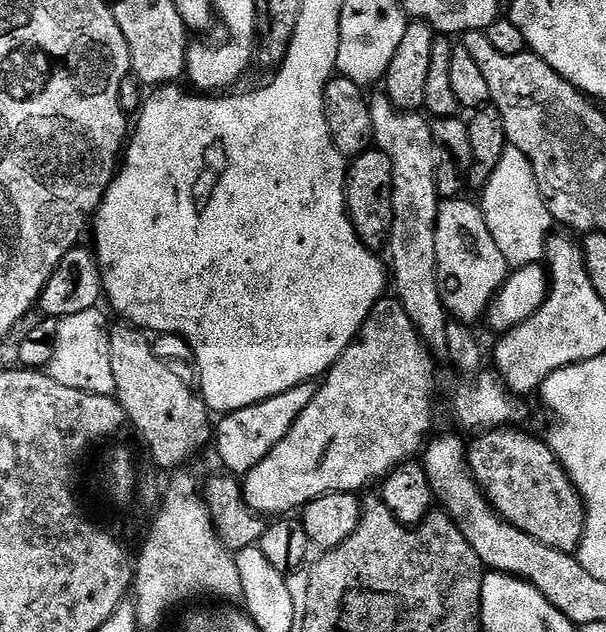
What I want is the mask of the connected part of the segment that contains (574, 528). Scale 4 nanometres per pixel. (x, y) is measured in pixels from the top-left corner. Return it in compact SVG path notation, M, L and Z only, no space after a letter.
M517 426L495 427L492 431L481 432L469 440L466 462L470 464L470 474L482 488L483 495L489 499L494 510L506 522L516 529L528 533L528 537L536 537L536 541L544 541L552 549L560 549L571 553L577 552L582 535L586 532L586 506L582 504L582 495L575 489L573 481L562 468L562 462L552 453L552 449L541 438L538 439Z

